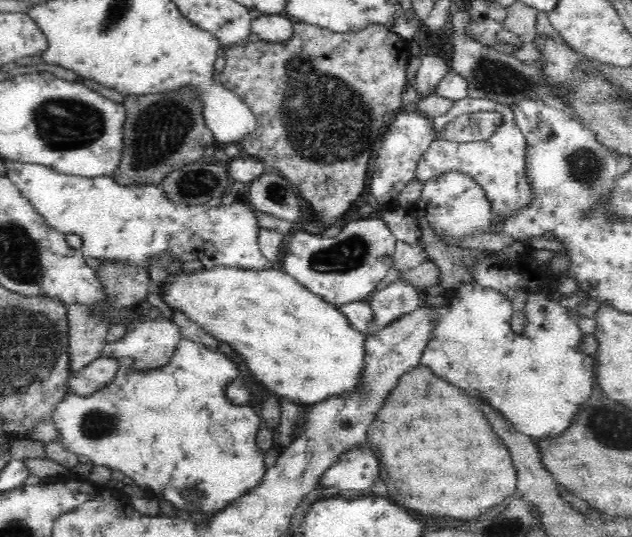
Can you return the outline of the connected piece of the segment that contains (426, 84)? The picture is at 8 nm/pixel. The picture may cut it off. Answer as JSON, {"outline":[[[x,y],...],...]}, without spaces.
{"outline":[[[420,55],[421,63],[415,74],[412,86],[419,98],[435,93],[437,84],[447,76],[449,64],[435,55]]]}

